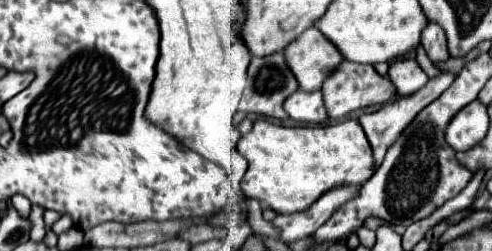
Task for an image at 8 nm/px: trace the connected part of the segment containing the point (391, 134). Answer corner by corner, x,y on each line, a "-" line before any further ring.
441,72
438,76
429,79
428,84
426,84
420,92
416,92
416,94
412,94
412,96
408,96
408,98
406,98
406,96
400,96
396,102
386,104
386,106
380,108
378,112
360,116
358,122
360,122
360,126
364,128
364,132
366,132
366,136
368,136
368,142
370,142
370,146
372,146
372,152
374,152
374,170
382,164
382,160
384,160
388,148
400,138
400,132
404,132
404,128
418,116
418,112
424,110
430,102
434,102
434,100
452,84
455,77
456,75
453,73

